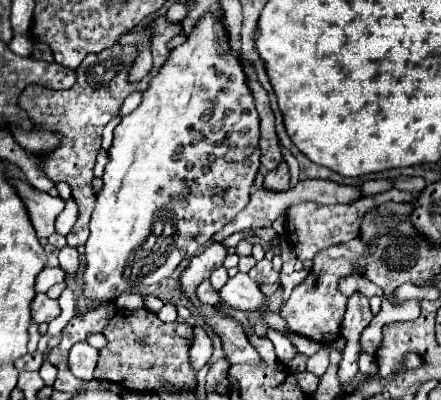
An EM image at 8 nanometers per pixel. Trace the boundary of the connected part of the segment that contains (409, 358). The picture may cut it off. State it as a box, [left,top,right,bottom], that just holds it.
[402,353,422,371]

